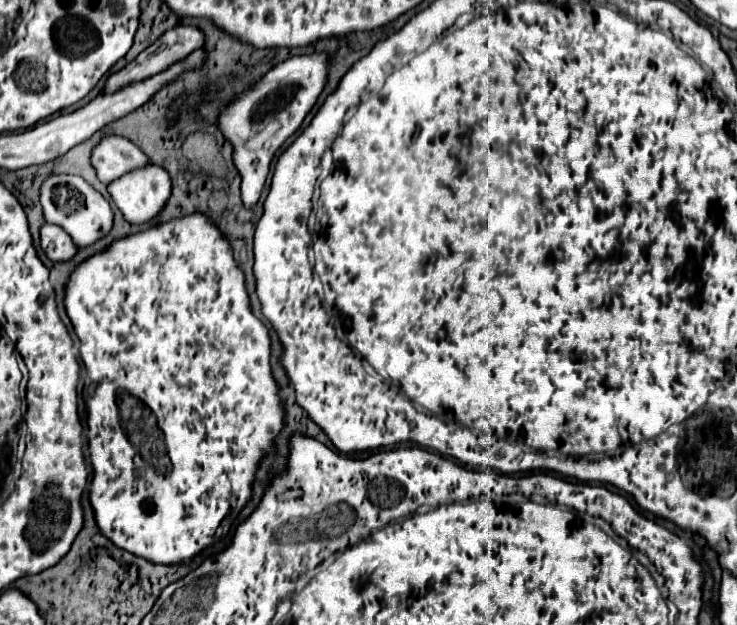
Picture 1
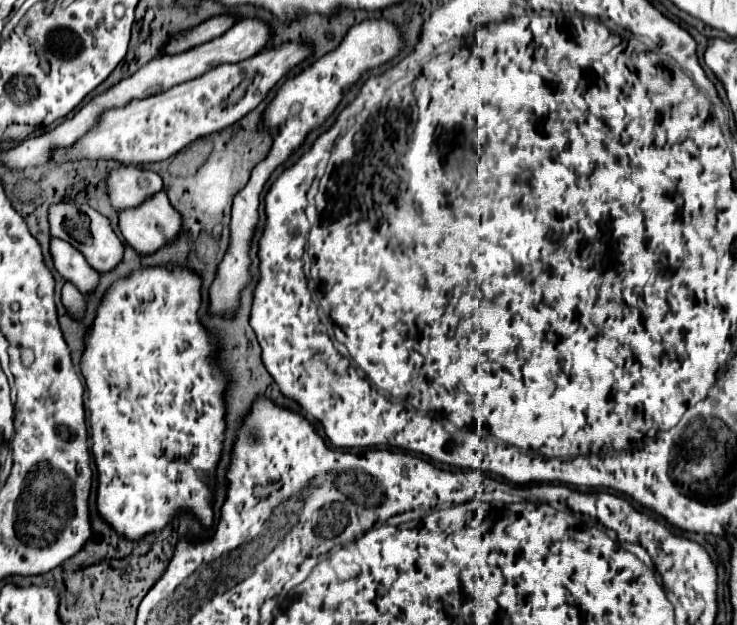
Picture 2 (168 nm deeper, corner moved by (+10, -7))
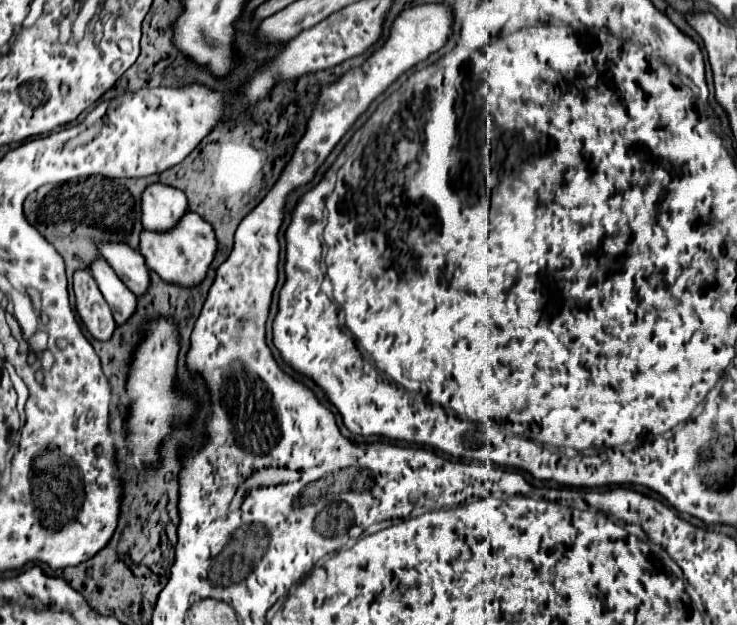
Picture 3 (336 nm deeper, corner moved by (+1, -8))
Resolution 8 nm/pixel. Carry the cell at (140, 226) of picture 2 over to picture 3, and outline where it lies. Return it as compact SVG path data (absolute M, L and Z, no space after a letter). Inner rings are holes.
M185 212L179 222L165 232L143 230L139 242L139 252L143 252L149 270L157 272L167 282L177 282L183 286L197 286L205 278L205 272L215 256L215 248L217 240L211 224L195 212Z

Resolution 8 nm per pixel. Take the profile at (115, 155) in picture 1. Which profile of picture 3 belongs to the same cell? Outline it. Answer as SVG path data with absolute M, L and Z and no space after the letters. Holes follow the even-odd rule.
M149 184L141 194L141 222L151 230L167 230L187 210L187 198L169 184Z

